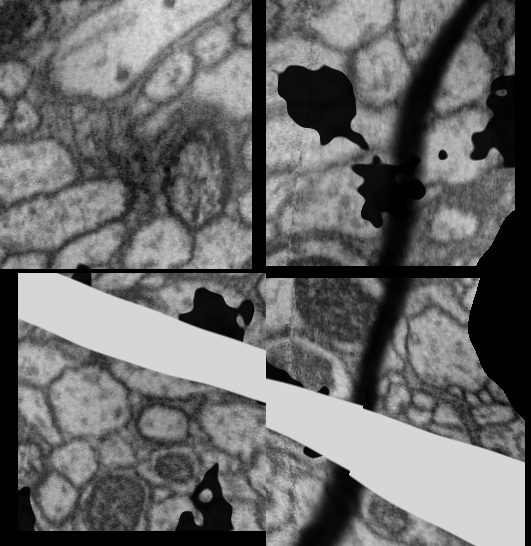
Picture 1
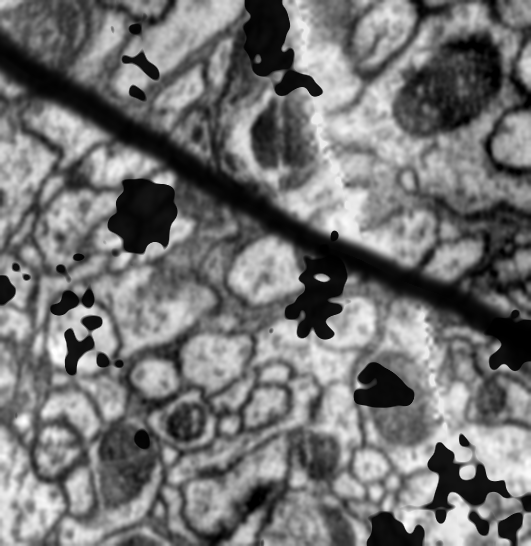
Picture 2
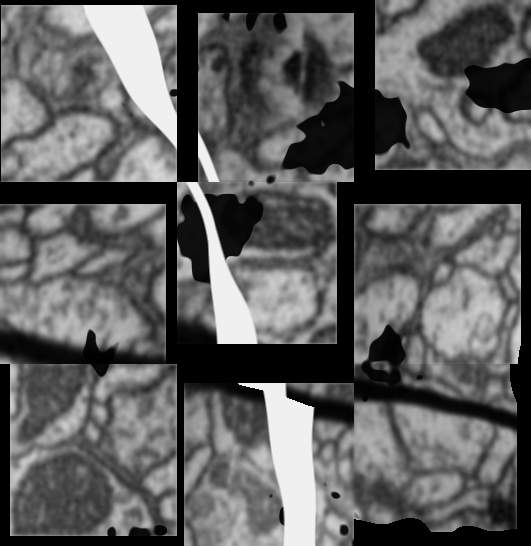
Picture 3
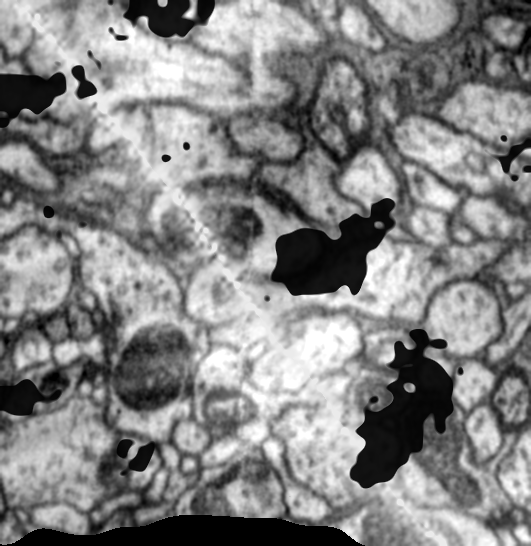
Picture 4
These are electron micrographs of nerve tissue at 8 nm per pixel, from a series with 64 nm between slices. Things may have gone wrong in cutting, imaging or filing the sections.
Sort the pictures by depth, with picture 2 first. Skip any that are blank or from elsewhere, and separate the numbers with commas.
2, 3, 4, 1

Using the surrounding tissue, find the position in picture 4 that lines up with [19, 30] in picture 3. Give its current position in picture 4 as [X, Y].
[463, 27]

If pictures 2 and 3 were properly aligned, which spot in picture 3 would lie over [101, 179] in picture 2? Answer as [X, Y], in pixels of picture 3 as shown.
[25, 169]

